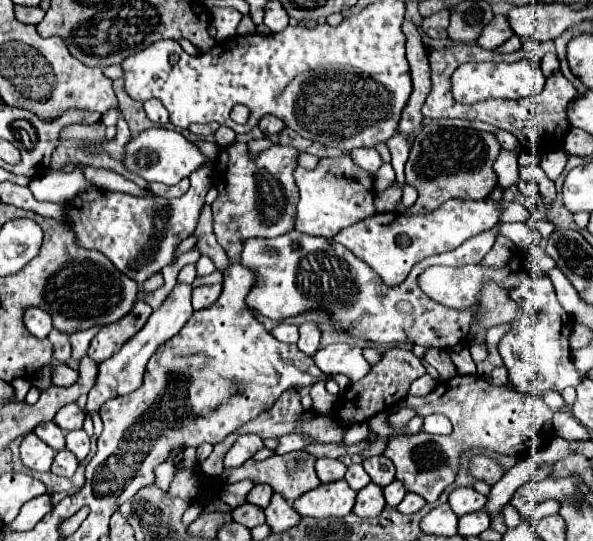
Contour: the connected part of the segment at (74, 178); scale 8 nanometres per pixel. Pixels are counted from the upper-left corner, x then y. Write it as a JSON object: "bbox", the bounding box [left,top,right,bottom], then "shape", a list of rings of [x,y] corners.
{"bbox":[30,169,94,205],"shape":[[[76,169],[72,173],[46,171],[38,177],[34,177],[30,183],[32,195],[38,201],[54,201],[60,205],[68,203],[68,199],[72,199],[72,195],[78,195],[80,191],[84,191],[84,187],[94,187],[94,185],[84,179],[80,169]]]}

